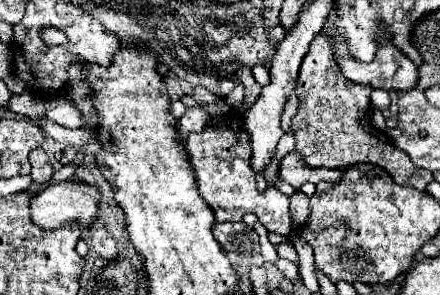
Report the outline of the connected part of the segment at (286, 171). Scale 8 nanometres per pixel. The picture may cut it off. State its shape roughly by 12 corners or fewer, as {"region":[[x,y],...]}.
{"region":[[299,151],[281,159],[281,177],[295,189],[305,181],[339,183],[341,169],[307,167]]}

